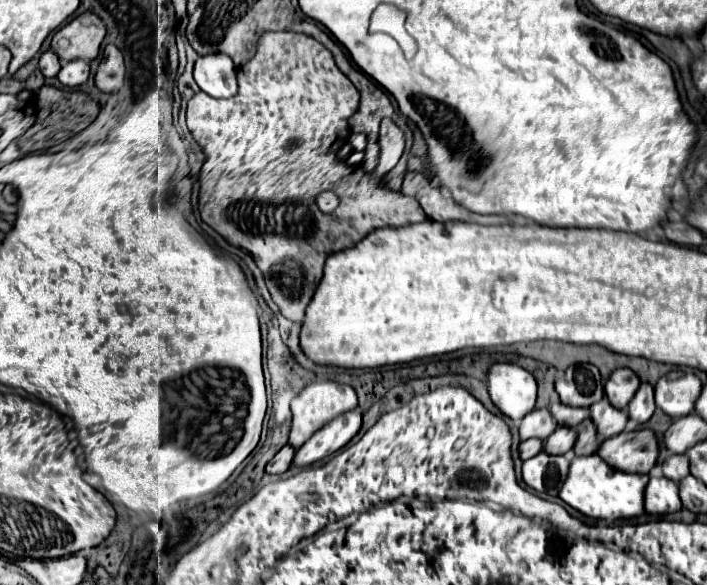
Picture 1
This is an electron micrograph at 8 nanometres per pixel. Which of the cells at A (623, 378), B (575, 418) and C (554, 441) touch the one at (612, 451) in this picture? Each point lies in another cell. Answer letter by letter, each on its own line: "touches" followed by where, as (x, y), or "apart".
A: apart
B: apart
C: apart

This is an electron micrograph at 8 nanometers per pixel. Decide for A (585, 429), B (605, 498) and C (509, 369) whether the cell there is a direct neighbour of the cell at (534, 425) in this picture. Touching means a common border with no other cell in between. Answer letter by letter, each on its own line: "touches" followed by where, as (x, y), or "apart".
A: apart
B: apart
C: touches (526, 414)

